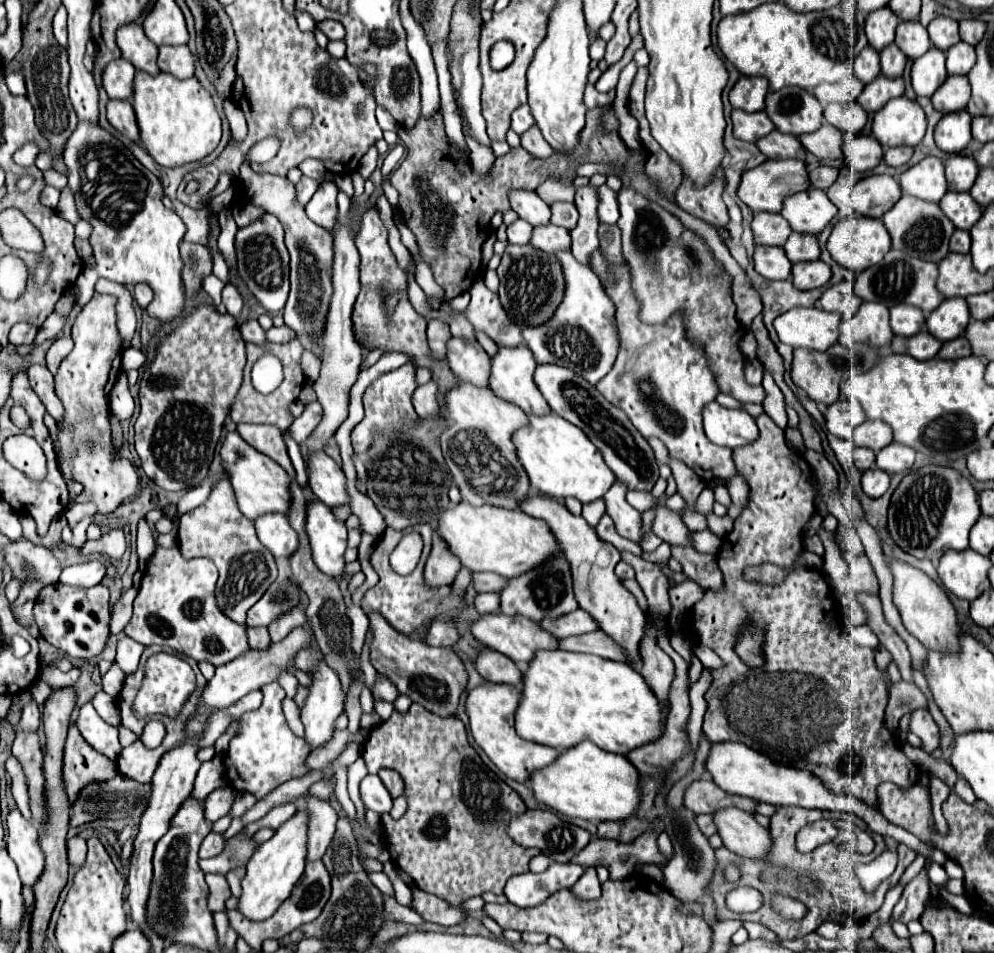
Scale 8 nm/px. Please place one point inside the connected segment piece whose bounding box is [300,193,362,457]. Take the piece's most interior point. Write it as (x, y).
(342, 356)

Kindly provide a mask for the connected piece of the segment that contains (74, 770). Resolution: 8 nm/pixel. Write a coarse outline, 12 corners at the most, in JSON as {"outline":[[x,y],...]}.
{"outline":[[72,723],[64,747],[70,803],[88,783],[110,781],[114,761],[94,751]]}

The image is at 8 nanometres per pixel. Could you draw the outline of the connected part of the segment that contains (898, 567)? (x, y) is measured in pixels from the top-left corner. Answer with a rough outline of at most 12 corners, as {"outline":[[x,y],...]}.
{"outline":[[886,557],[902,623],[924,647],[958,649],[946,593],[920,569]]}

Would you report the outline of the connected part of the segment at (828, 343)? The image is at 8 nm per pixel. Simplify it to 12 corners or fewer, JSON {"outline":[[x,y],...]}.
{"outline":[[794,307],[774,321],[786,345],[826,351],[838,313]]}

